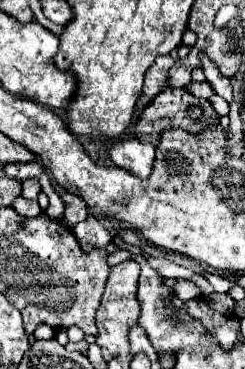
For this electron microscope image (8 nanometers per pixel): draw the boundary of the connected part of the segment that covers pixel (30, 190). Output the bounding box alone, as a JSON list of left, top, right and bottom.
[21,178,41,200]

